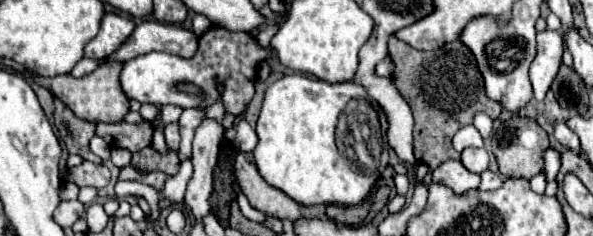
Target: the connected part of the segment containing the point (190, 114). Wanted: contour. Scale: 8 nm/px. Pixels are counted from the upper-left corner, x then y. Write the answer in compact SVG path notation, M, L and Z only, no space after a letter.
M184 109L182 115L180 115L180 135L182 135L182 143L180 143L180 149L178 149L178 155L180 159L188 159L190 153L192 153L192 137L194 137L194 131L196 127L204 121L206 117L206 109Z

